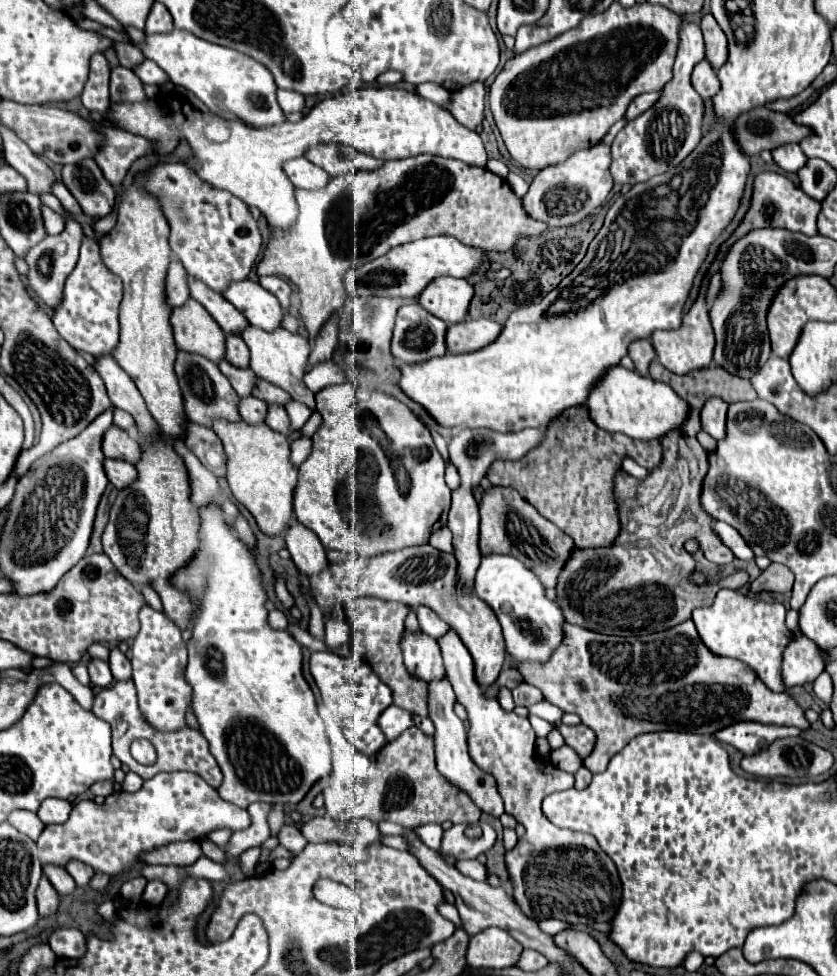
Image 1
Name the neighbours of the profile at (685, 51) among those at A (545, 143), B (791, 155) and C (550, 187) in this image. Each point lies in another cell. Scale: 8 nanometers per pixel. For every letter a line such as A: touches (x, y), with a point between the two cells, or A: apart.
A: touches (675, 55)
B: apart
C: touches (610, 166)

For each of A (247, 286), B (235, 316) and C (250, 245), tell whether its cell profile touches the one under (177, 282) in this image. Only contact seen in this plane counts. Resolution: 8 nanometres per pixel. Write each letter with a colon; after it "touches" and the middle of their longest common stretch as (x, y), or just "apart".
A: apart
B: touches (187, 285)
C: touches (181, 263)

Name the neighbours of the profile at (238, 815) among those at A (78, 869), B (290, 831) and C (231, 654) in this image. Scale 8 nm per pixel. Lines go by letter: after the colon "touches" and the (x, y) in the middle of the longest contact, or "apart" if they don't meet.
A: touches (82, 861)
B: apart
C: touches (229, 802)

